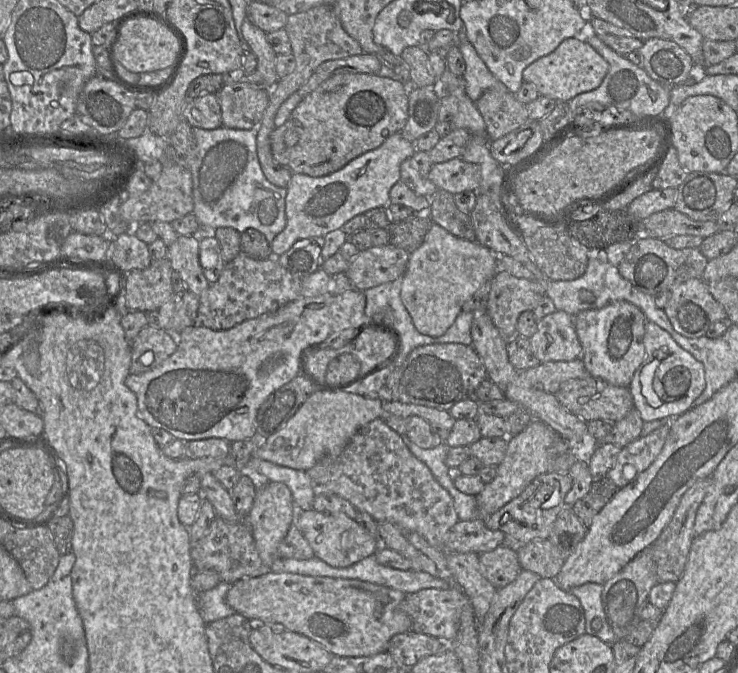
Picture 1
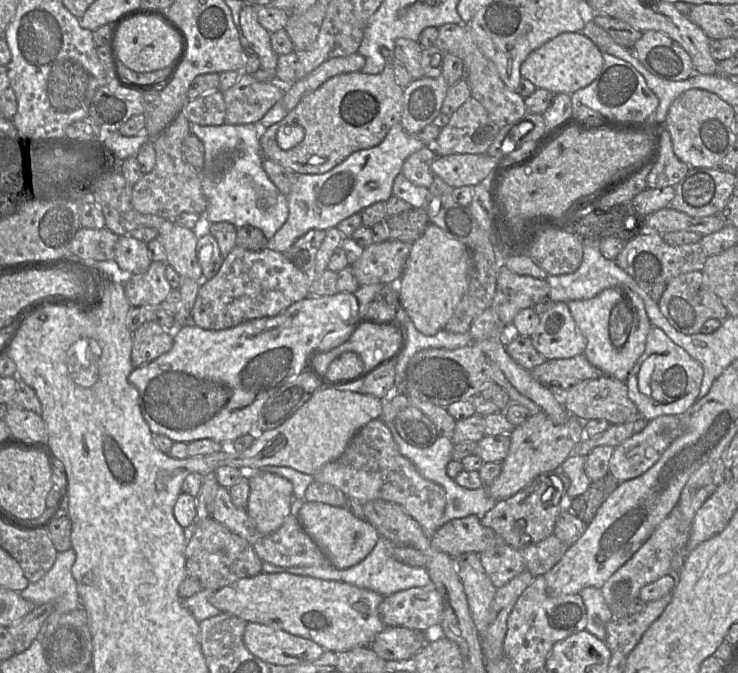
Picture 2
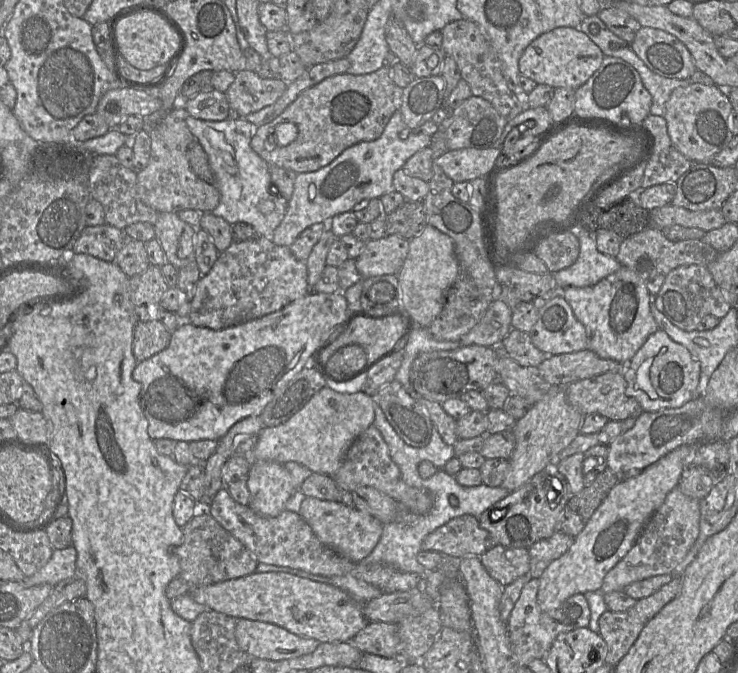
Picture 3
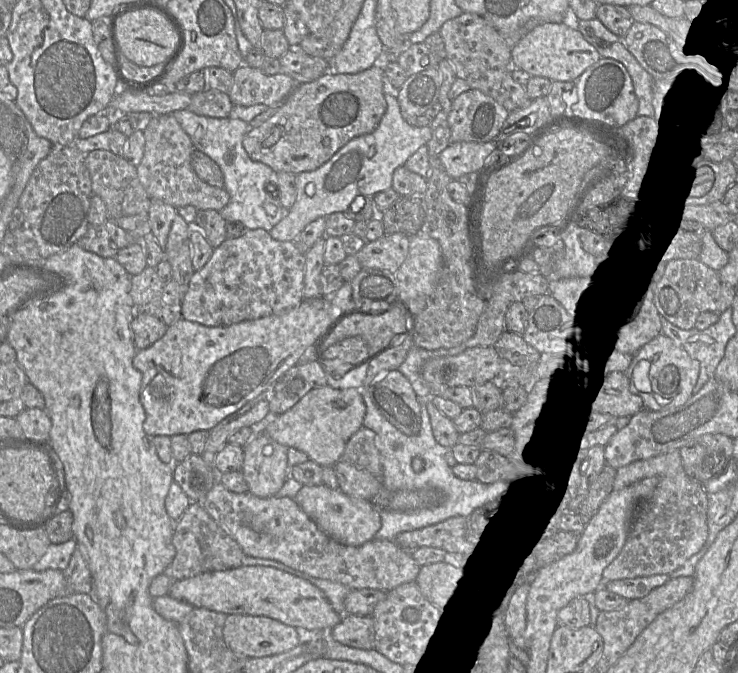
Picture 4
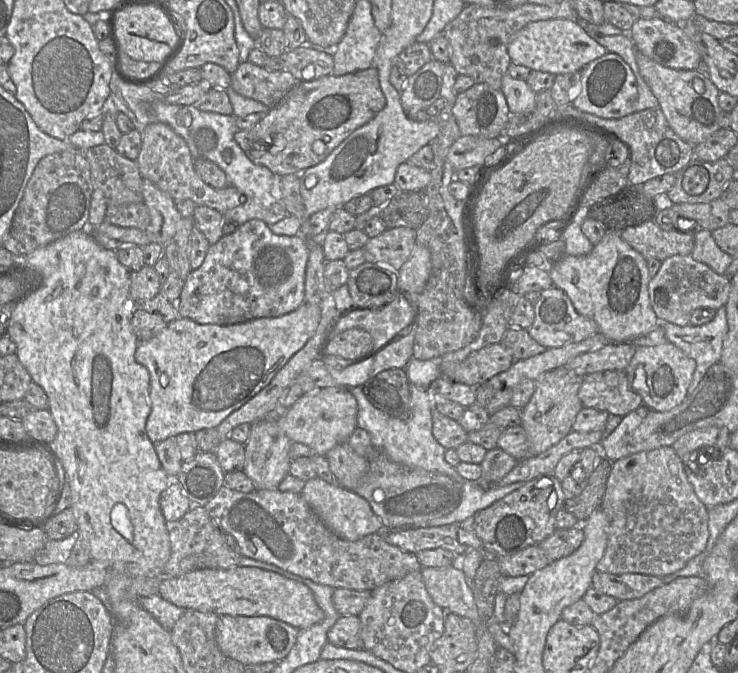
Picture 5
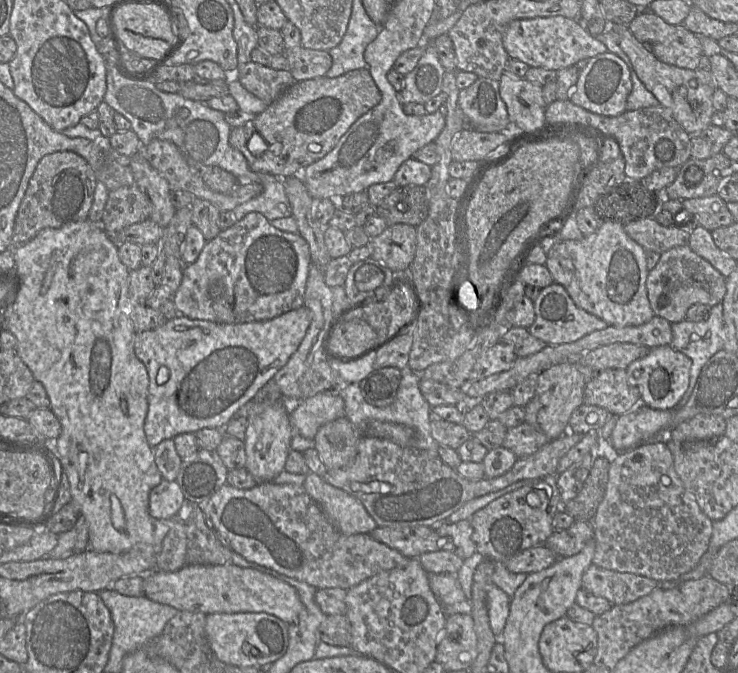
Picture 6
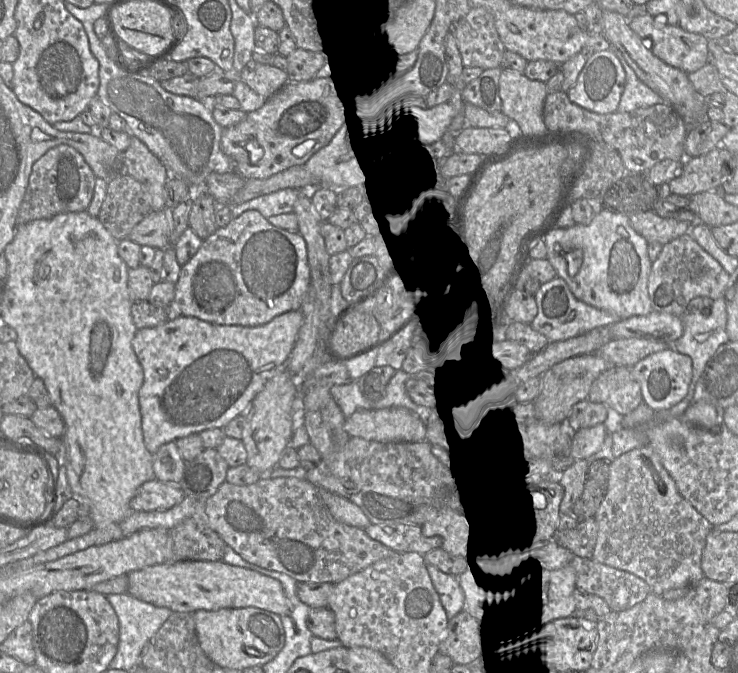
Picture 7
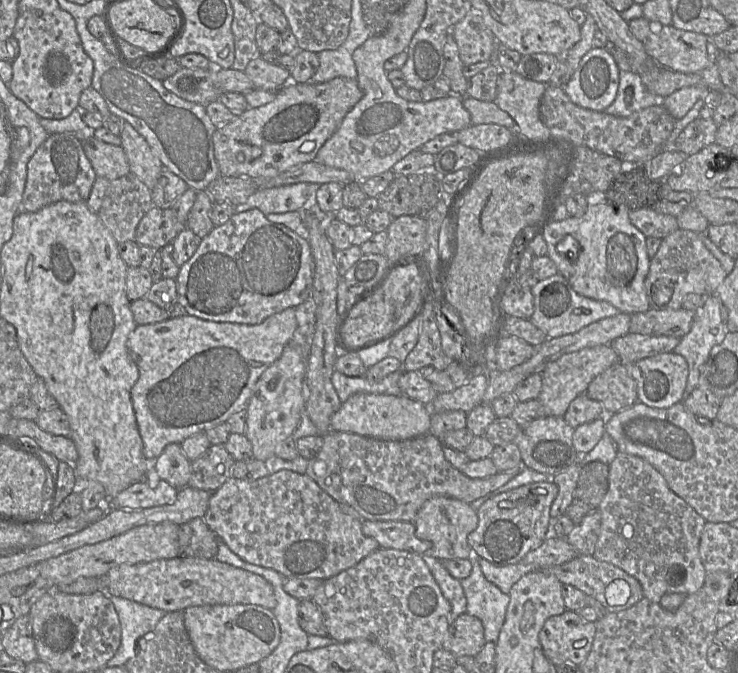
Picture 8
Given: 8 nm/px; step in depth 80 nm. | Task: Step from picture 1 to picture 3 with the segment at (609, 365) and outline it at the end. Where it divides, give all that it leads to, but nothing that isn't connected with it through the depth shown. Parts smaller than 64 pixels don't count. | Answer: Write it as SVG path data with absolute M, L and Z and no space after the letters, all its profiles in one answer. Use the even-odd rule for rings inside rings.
M624 266L593 286L566 287L562 296L585 327L587 349L601 358L627 365L647 338L658 330L650 308L652 296L645 281Z

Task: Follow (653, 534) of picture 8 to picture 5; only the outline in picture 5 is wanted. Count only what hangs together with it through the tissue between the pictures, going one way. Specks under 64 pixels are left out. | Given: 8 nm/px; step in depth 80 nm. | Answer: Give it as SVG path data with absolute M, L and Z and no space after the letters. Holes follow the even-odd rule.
M672 446L639 452L613 462L602 510L609 518L607 547L596 569L611 574L637 573L663 577L686 566L701 553L709 538L708 509L688 481L685 465Z

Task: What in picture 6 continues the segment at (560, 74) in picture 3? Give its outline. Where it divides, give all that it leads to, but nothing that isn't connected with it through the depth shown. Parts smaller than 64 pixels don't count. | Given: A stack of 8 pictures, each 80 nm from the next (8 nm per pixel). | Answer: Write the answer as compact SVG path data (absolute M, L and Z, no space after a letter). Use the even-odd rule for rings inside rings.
M564 16L514 20L505 30L503 46L509 57L520 60L530 67L556 71L573 66L582 59L590 59L608 51L605 44L592 36L585 27Z

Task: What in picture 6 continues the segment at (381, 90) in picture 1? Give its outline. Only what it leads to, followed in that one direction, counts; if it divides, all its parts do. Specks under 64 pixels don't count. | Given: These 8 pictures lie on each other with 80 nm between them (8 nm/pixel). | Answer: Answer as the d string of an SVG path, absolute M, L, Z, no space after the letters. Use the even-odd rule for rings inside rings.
M357 69L335 78L326 76L295 82L260 114L242 126L232 128L229 143L246 158L250 168L279 178L300 176L310 164L328 154L352 124L381 101L369 69Z

